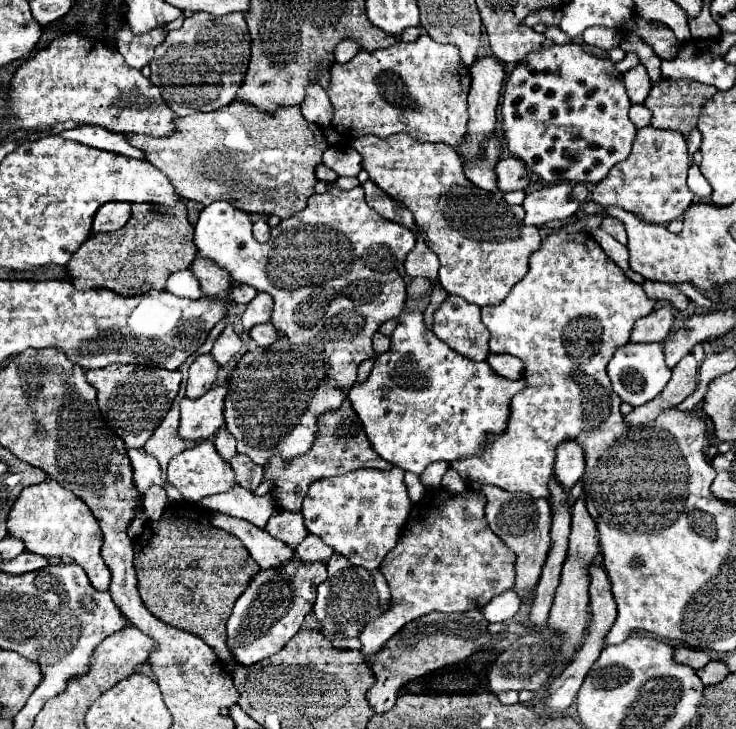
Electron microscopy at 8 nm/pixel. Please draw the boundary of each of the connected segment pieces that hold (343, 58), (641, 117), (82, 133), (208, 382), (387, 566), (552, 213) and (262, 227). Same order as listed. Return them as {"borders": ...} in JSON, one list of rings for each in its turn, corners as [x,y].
{"borders":[[[[344,39],[340,45],[336,45],[336,49],[334,49],[334,57],[336,57],[338,63],[346,63],[346,61],[352,59],[358,51],[360,51],[360,45],[356,45],[356,41],[352,41],[352,39]]],[[[632,105],[632,109],[630,109],[630,121],[632,121],[638,129],[650,125],[650,117],[652,117],[652,113],[650,113],[644,105]]],[[[82,125],[82,127],[74,127],[74,129],[68,129],[68,131],[62,131],[62,137],[80,141],[82,145],[88,145],[88,147],[94,147],[94,149],[104,149],[104,151],[126,155],[126,157],[144,159],[144,153],[140,153],[140,149],[128,145],[122,133],[112,133],[112,131],[106,131],[102,127]]],[[[210,353],[198,355],[188,369],[190,377],[188,377],[188,387],[186,387],[186,397],[200,397],[208,389],[212,389],[218,369],[220,365],[216,365],[216,359]]],[[[442,487],[438,489],[428,489],[426,495],[412,507],[412,513],[406,521],[404,535],[398,541],[396,549],[384,557],[380,571],[384,573],[392,601],[394,605],[380,617],[368,621],[364,629],[360,631],[358,639],[362,643],[360,653],[364,657],[364,663],[380,649],[384,649],[386,641],[390,641],[408,621],[414,617],[428,615],[432,611],[442,611],[442,613],[452,613],[452,611],[470,611],[470,609],[482,609],[492,597],[512,589],[514,585],[514,553],[496,537],[496,533],[490,531],[486,517],[484,517],[484,505],[486,497],[484,493],[478,491],[466,491],[460,495],[452,495],[444,491]]],[[[564,181],[528,193],[522,207],[526,211],[524,223],[540,227],[548,221],[562,221],[576,215],[576,211],[580,209],[580,201],[572,197],[572,185]]],[[[258,219],[258,221],[252,225],[252,233],[254,233],[256,241],[264,243],[264,241],[268,241],[268,237],[270,237],[270,227],[268,227],[268,223],[266,223],[264,219]]]]}

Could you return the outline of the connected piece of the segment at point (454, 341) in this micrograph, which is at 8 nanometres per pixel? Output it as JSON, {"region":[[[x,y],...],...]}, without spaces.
{"region":[[[448,293],[448,299],[434,311],[432,331],[456,353],[484,361],[488,355],[490,333],[480,321],[480,307]]]}

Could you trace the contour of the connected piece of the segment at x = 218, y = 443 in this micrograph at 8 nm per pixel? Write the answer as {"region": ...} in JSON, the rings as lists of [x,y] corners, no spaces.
{"region":[[[220,429],[214,437],[214,447],[218,449],[218,453],[222,455],[222,459],[230,461],[236,453],[236,439],[232,437],[232,433],[228,433],[228,429]]]}

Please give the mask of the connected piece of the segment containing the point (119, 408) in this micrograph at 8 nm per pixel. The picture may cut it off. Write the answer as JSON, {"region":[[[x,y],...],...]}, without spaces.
{"region":[[[110,365],[86,371],[88,383],[98,391],[102,417],[112,423],[114,433],[124,441],[126,449],[142,449],[162,423],[178,395],[180,371],[168,371],[150,365]]]}

